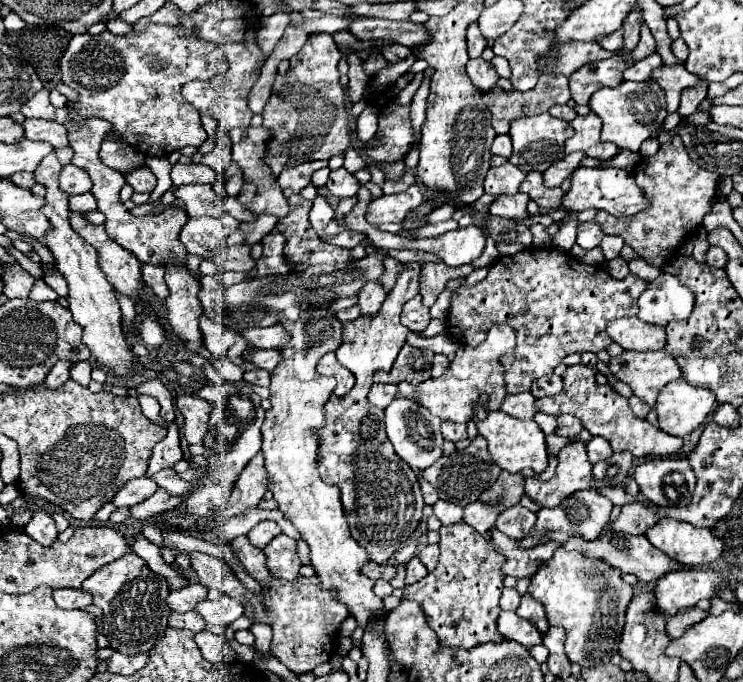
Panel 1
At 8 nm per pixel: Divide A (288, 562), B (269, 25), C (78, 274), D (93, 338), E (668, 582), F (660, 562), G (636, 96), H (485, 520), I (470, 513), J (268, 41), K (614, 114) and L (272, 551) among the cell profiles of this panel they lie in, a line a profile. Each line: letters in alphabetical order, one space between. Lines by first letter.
A L
B J
C D
E
F
G K
H I

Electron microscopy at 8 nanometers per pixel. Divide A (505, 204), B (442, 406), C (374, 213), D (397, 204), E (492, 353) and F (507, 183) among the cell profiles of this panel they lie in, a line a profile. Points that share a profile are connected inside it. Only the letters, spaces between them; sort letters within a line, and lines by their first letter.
A
B E
C D
F

